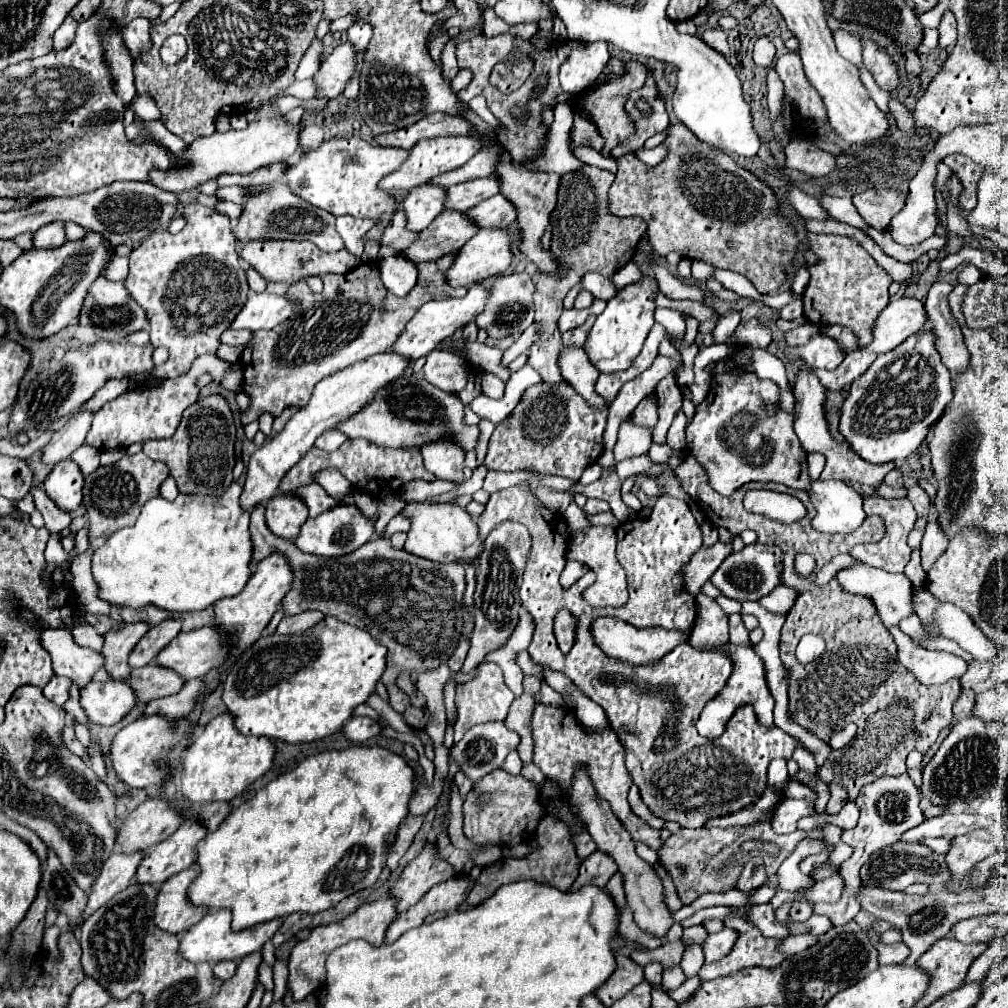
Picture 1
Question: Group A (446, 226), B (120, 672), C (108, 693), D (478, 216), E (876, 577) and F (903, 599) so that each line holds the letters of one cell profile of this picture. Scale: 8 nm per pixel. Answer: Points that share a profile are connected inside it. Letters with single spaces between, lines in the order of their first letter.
A
B
C
D
E F

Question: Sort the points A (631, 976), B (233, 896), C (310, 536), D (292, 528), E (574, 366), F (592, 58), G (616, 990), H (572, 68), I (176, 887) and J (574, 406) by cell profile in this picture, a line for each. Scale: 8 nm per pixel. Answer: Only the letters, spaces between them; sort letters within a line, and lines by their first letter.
A G
B
C
D
E
F H
I
J

